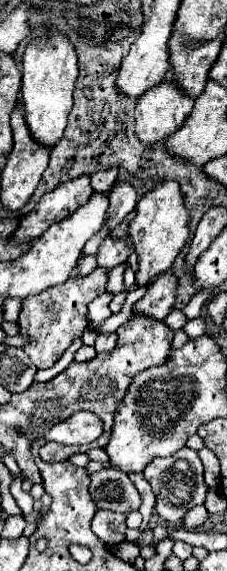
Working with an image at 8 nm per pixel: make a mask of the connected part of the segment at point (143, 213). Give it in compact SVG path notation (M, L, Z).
M165 181L165 185L155 185L151 193L147 193L137 203L137 217L129 223L129 237L133 241L135 253L139 257L139 267L135 271L135 285L145 287L153 283L161 273L169 271L175 257L189 237L187 229L189 213L185 213L185 203L181 201L181 191L175 181Z

